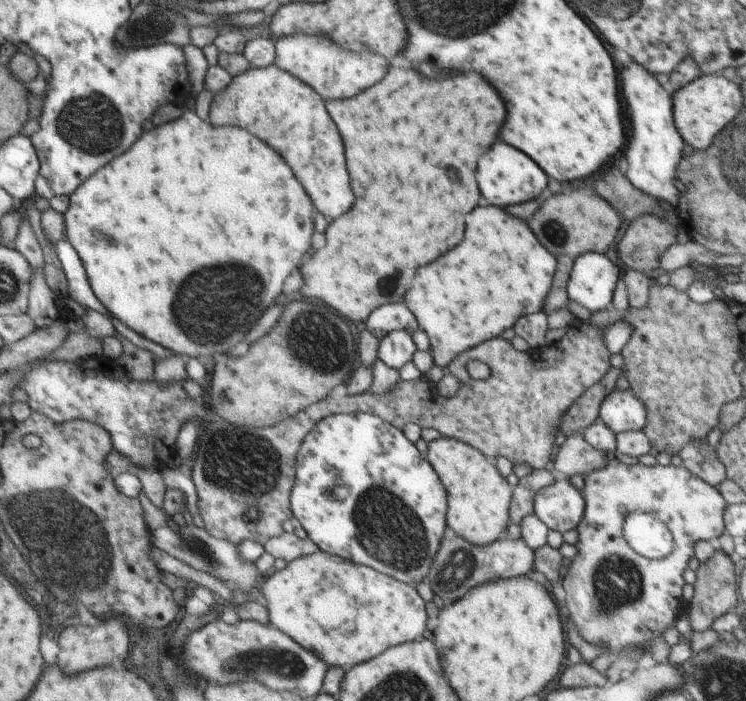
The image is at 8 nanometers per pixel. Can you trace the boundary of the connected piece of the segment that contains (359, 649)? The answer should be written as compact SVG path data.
M320 550L284 564L282 569L267 578L261 592L268 603L269 624L290 636L308 652L316 654L332 668L347 670L382 654L388 648L404 642L422 640L428 629L425 601L416 591L416 587L408 586L384 573L380 574L369 566L360 566Z

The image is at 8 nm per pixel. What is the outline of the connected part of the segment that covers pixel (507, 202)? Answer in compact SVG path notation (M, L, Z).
M496 142L488 152L484 152L478 158L476 176L478 176L480 194L492 206L500 206L504 209L507 206L522 204L538 198L546 191L549 177L530 156L526 156L521 150L508 146L504 142Z

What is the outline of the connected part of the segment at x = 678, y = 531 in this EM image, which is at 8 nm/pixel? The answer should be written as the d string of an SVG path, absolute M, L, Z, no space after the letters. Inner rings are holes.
M616 457L612 460L609 460L608 464L604 468L598 468L598 470L592 470L590 474L586 474L583 476L584 480L584 488L580 490L581 495L584 497L585 502L585 511L580 523L575 528L578 533L578 540L576 542L576 548L578 548L578 554L576 554L576 558L572 560L569 568L564 572L563 576L563 588L566 592L565 598L565 613L569 615L570 619L576 626L576 630L578 630L578 634L580 634L580 638L586 640L590 644L594 645L597 642L600 644L605 644L608 650L612 653L613 657L617 656L622 652L622 650L626 650L626 648L630 648L630 646L634 646L634 648L642 648L642 650L649 650L651 645L658 640L658 638L662 639L664 636L664 632L668 630L668 628L675 626L675 617L674 611L678 610L678 606L680 606L680 596L682 596L682 588L684 588L684 570L689 568L690 558L694 557L694 544L698 542L698 540L711 540L716 542L718 537L725 532L724 523L723 523L723 512L727 507L726 502L724 502L724 498L720 496L720 492L716 490L716 487L710 486L710 484L706 484L703 480L696 478L693 474L688 472L687 468L684 468L684 465L680 467L670 465L661 465L656 463L654 466L646 466L643 463L638 463L636 465L627 465L622 463L620 460L616 459ZM649 512L657 517L658 520L665 521L666 528L669 528L671 535L673 536L673 549L670 551L668 556L665 556L661 559L649 559L644 558L641 554L638 554L635 550L632 550L632 547L626 542L624 538L624 522L626 522L626 517L629 514L636 513L645 513Z

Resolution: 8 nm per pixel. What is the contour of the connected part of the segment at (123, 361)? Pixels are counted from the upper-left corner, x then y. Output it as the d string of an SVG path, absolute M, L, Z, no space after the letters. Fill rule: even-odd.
M117 333L115 337L121 341L123 348L118 362L130 374L130 380L134 380L134 382L154 382L155 362L152 354L148 350L142 350L142 348L134 346L130 340L124 338L120 333Z

